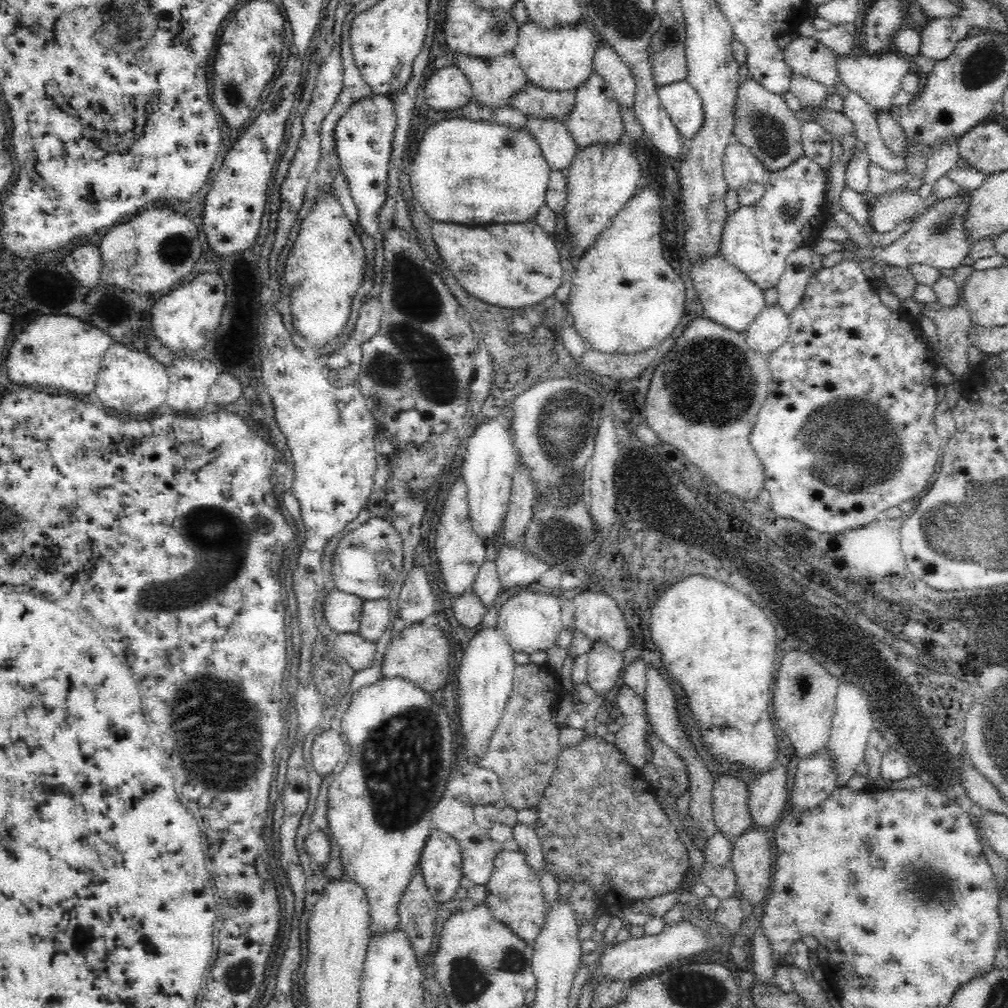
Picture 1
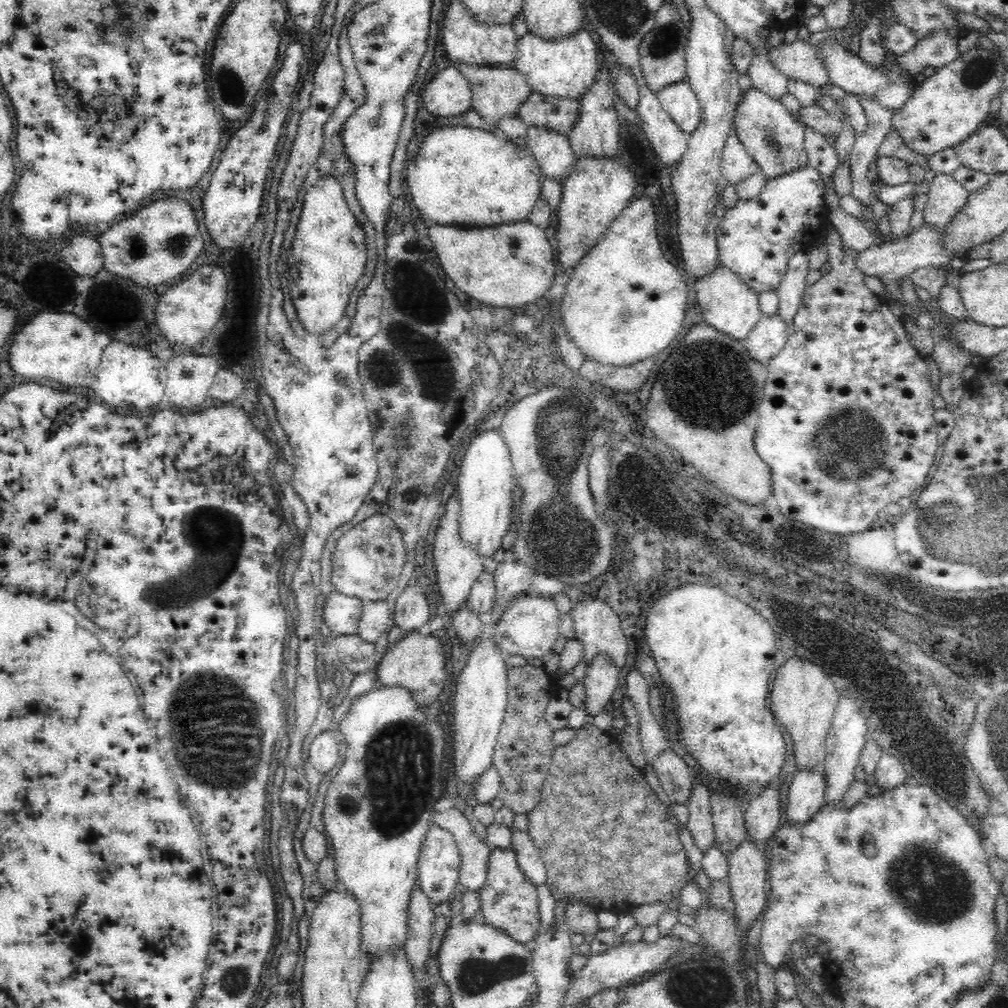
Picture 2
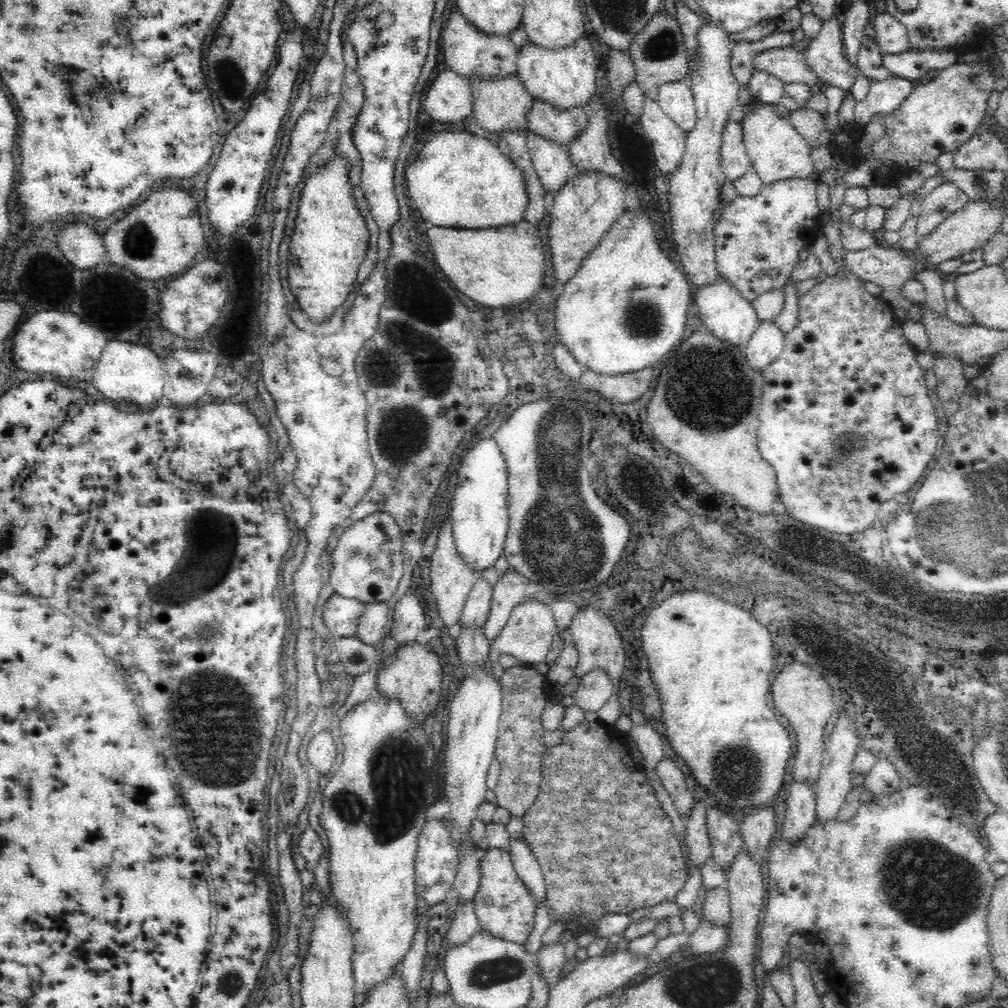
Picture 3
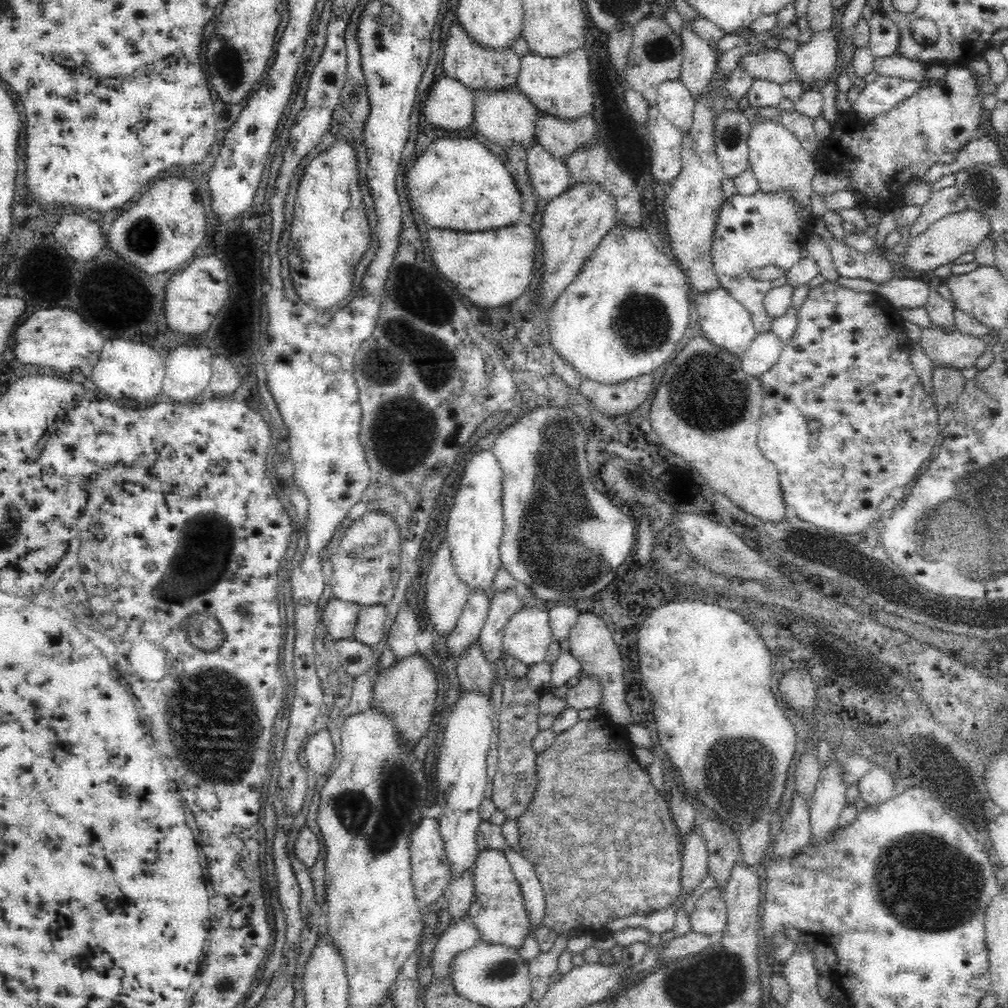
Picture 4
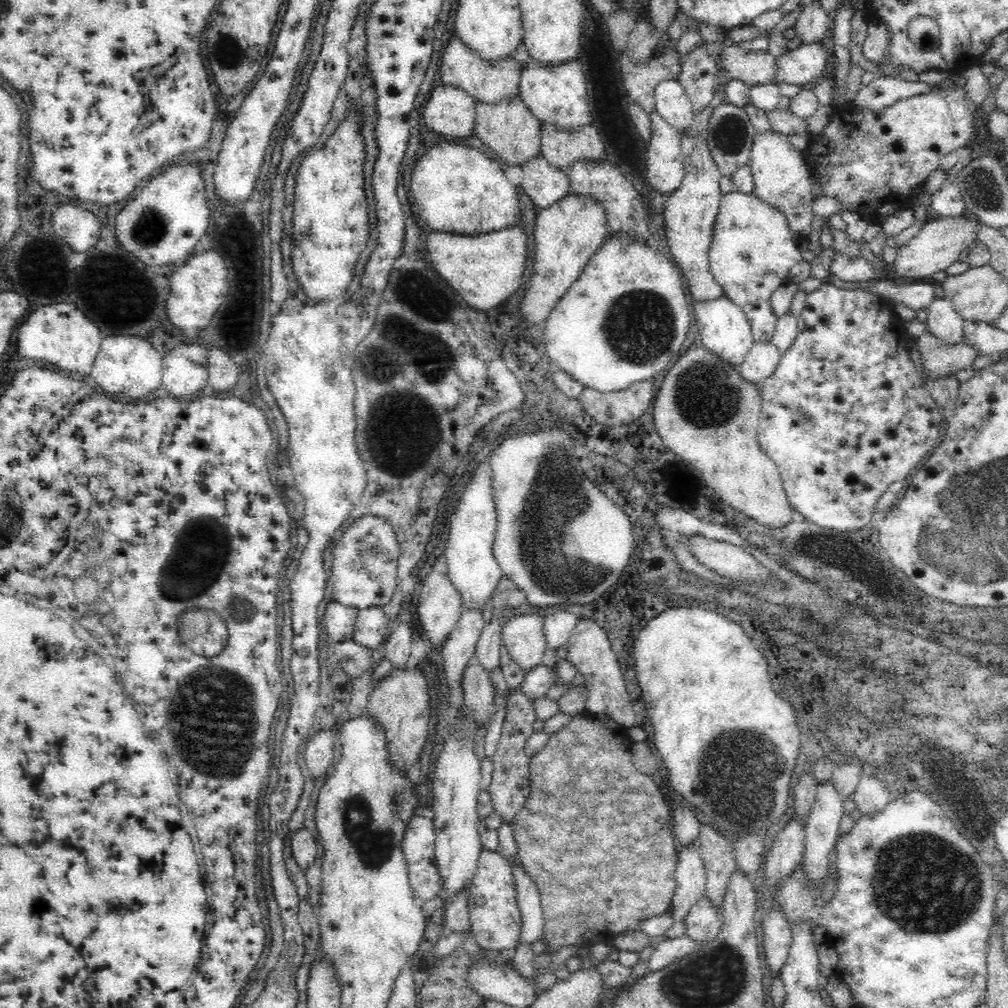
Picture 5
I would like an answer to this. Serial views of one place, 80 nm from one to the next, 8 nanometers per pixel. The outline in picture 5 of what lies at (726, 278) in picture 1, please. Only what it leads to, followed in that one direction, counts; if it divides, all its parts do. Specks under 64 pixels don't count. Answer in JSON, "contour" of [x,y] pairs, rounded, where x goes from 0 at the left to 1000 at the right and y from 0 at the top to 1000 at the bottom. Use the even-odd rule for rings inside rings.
{"contour":[[[714,292],[712,296],[706,296],[706,298],[694,298],[694,300],[689,300],[688,304],[693,334],[696,335],[695,341],[724,361],[736,361],[749,338],[744,318],[740,315],[738,309],[719,292]]]}

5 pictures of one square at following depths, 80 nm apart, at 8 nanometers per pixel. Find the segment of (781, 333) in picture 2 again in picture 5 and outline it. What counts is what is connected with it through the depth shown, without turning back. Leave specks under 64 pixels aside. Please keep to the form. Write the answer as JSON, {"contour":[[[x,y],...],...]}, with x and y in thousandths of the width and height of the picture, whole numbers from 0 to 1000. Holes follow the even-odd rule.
{"contour":[[[765,337],[748,338],[738,359],[732,362],[734,372],[738,376],[754,382],[764,374],[774,355],[776,355],[776,349],[766,341]]]}

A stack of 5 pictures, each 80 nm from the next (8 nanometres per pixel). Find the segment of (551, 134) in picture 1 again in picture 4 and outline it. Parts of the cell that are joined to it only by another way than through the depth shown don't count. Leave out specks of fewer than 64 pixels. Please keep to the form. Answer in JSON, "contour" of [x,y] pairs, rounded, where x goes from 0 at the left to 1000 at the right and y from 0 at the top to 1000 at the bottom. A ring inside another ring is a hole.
{"contour":[[[532,137],[524,145],[522,161],[524,161],[526,181],[536,199],[547,199],[567,184],[566,171],[561,158],[546,153]]]}

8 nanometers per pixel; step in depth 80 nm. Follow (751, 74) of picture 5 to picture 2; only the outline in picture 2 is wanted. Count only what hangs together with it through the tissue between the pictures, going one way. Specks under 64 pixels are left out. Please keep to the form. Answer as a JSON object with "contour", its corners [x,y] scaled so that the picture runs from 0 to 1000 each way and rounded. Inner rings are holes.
{"contour":[[[800,39],[766,47],[763,57],[768,65],[782,77],[803,81],[815,88],[821,87],[824,83],[811,46],[804,44]]]}

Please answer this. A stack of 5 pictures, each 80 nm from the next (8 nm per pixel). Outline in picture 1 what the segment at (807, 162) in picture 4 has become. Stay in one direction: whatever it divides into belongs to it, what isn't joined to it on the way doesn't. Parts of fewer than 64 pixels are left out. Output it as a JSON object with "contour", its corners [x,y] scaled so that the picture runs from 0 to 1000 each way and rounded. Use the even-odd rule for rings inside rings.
{"contour":[[[741,73],[732,83],[728,105],[727,139],[736,142],[766,169],[779,168],[788,159],[799,153],[795,138],[794,120],[780,104],[776,93],[760,89],[751,79]]]}

